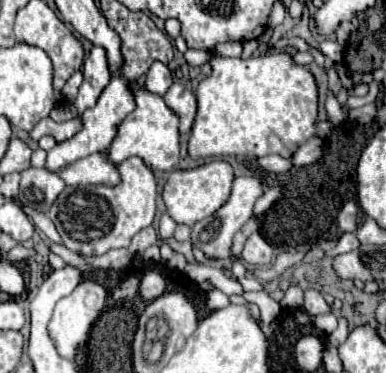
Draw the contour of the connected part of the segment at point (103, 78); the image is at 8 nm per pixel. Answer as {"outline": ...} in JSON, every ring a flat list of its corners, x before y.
{"outline":[[93,45,89,57,83,63,83,85,79,87,79,95,75,99,75,107,79,113,93,107,101,95,101,91,111,81,107,51,99,45]]}

